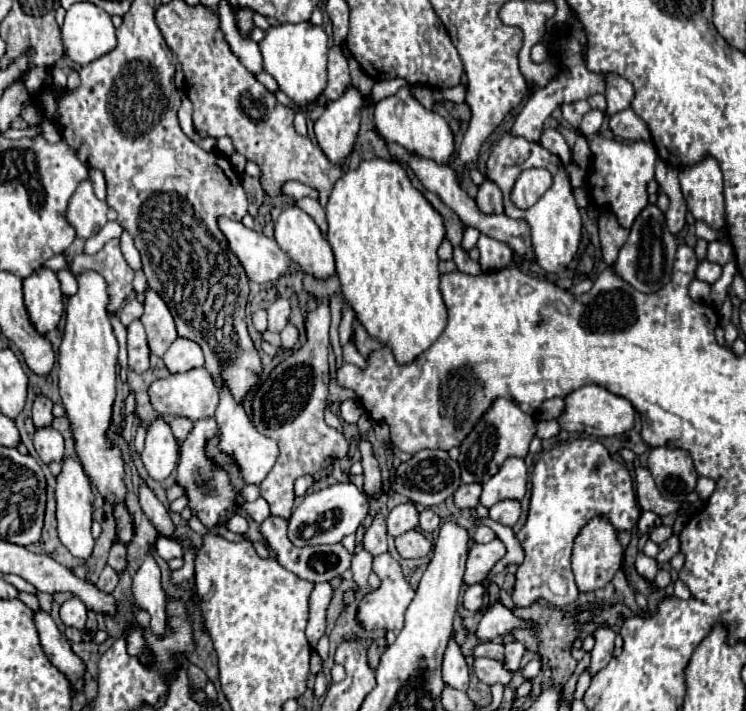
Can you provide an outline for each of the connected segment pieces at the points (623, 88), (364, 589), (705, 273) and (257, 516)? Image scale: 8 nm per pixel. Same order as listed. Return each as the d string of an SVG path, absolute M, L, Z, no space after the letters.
M607 75L605 97L607 97L609 115L619 113L619 111L623 111L623 109L627 109L631 105L631 101L633 101L633 85L627 79L621 79L617 75Z
M365 549L357 551L353 555L353 559L351 559L351 573L353 573L353 579L357 581L361 593L369 593L371 591L371 587L367 585L367 577L371 573L371 561L373 561L373 557Z
M705 259L697 267L697 279L705 281L705 283L715 283L721 277L721 271L723 271L721 265L715 265L715 263L711 263L711 261Z
M259 497L259 499L253 501L253 503L241 503L241 505L237 505L237 507L243 509L249 517L253 517L257 523L261 523L271 514L270 506L263 497Z

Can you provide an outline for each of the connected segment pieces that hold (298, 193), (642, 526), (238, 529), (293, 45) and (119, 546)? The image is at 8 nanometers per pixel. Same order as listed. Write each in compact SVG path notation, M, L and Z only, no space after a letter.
M293 181L293 183L285 183L283 193L285 193L285 195L291 195L291 197L295 197L295 199L303 199L303 197L319 199L319 191L317 191L317 189L309 187L309 185L303 185L303 183L297 183L297 181Z
M643 511L643 513L641 513L641 519L639 519L639 523L637 523L637 533L641 535L641 533L649 531L649 529L653 527L655 519L657 519L657 515L655 515L653 511Z
M235 513L235 515L225 523L225 527L227 527L229 531L233 531L233 533L245 533L245 531L247 531L247 519L245 519L243 515Z
M279 23L271 25L265 31L265 37L259 41L259 49L263 55L263 69L269 73L279 89L295 101L299 107L307 107L321 95L325 89L325 67L327 67L327 33L309 23Z
M115 543L111 547L111 553L109 553L109 565L121 573L127 569L127 547L123 543Z

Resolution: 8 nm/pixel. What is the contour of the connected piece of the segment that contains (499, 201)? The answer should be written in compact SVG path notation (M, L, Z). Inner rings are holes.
M483 181L483 185L479 187L477 193L477 205L483 213L489 215L499 215L503 213L503 197L501 197L501 189L493 183L493 181Z

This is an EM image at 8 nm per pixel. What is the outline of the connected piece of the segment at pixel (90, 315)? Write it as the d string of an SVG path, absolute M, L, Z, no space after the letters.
M83 271L75 275L77 279L77 293L67 299L67 317L65 317L65 331L63 331L63 341L59 345L59 391L63 399L65 413L71 421L73 437L75 437L75 447L79 453L79 459L85 467L85 473L89 479L95 483L95 487L101 491L101 495L113 503L115 517L117 517L117 531L123 543L129 543L133 539L133 523L129 519L129 513L125 509L125 485L123 485L123 459L119 449L111 447L109 441L105 439L107 427L111 423L111 407L115 401L115 367L117 367L117 339L113 335L113 327L107 317L107 283L97 271Z

